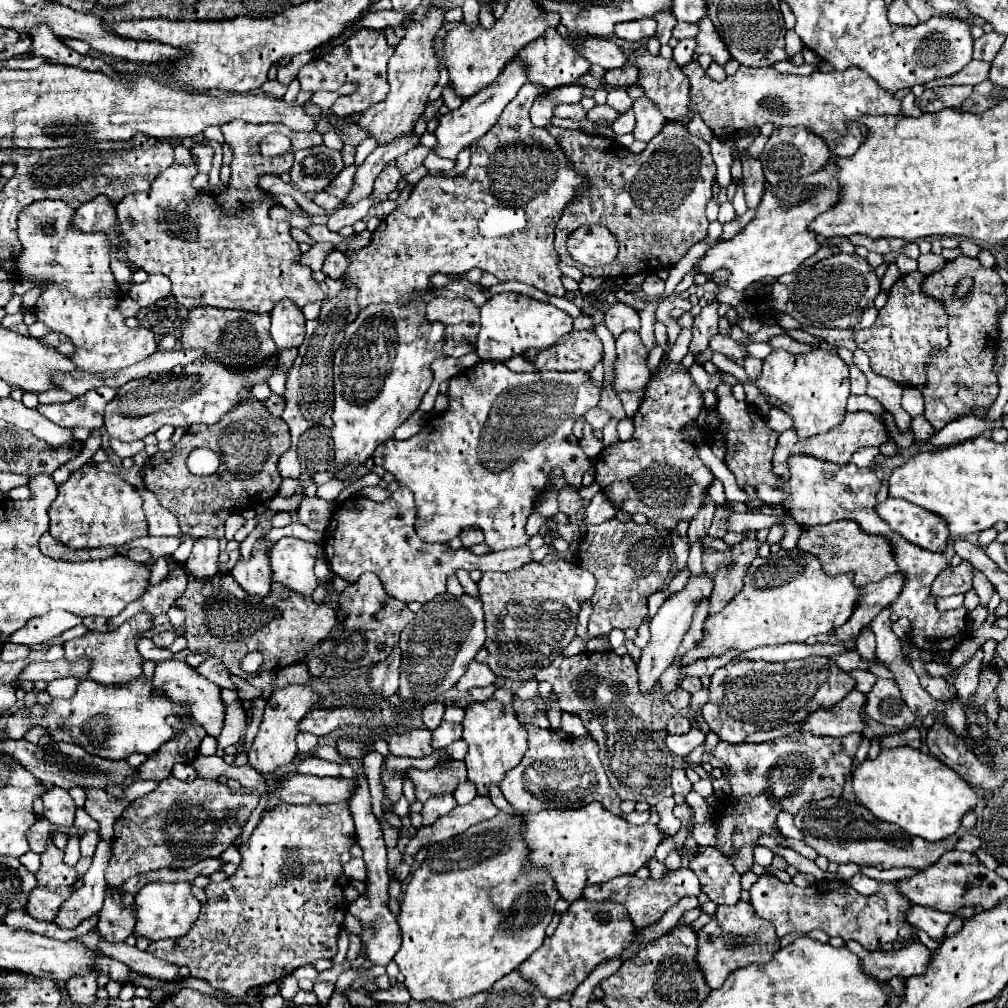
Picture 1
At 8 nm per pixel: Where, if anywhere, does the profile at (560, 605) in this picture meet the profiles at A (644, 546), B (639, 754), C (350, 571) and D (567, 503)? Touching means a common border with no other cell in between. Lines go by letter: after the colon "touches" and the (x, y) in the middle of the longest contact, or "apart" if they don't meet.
A: touches (593, 576)
B: touches (545, 666)
C: touches (508, 570)
D: apart

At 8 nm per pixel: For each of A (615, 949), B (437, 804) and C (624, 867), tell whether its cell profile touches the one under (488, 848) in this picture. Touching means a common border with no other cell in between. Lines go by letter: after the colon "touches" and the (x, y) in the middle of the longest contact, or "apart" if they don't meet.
A: touches (531, 953)
B: apart
C: touches (538, 865)

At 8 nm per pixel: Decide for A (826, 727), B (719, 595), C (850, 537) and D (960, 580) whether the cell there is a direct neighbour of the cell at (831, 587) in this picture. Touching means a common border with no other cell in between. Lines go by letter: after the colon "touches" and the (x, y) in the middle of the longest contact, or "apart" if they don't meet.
A: apart
B: touches (738, 592)
C: touches (827, 572)
D: apart

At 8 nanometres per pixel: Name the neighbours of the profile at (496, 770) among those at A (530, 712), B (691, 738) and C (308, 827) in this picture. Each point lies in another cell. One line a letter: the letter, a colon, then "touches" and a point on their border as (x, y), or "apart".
A: touches (515, 712)
B: apart
C: apart

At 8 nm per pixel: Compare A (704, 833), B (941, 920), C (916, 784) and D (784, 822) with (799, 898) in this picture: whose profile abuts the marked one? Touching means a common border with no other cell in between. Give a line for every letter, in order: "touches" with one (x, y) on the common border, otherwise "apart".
A: apart
B: touches (907, 919)
C: apart
D: apart

